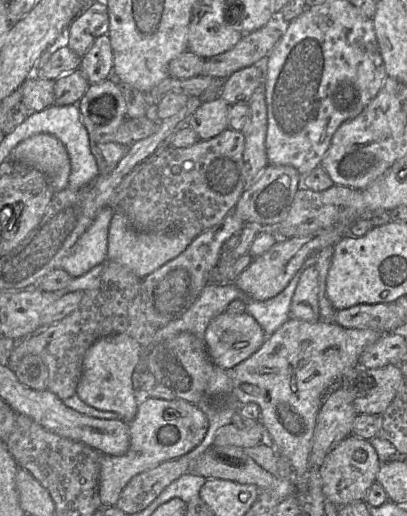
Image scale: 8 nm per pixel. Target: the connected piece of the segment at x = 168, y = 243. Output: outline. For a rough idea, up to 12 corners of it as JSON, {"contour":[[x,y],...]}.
{"contour":[[116,208],[107,260],[139,278],[181,254],[183,235],[138,231]]}

